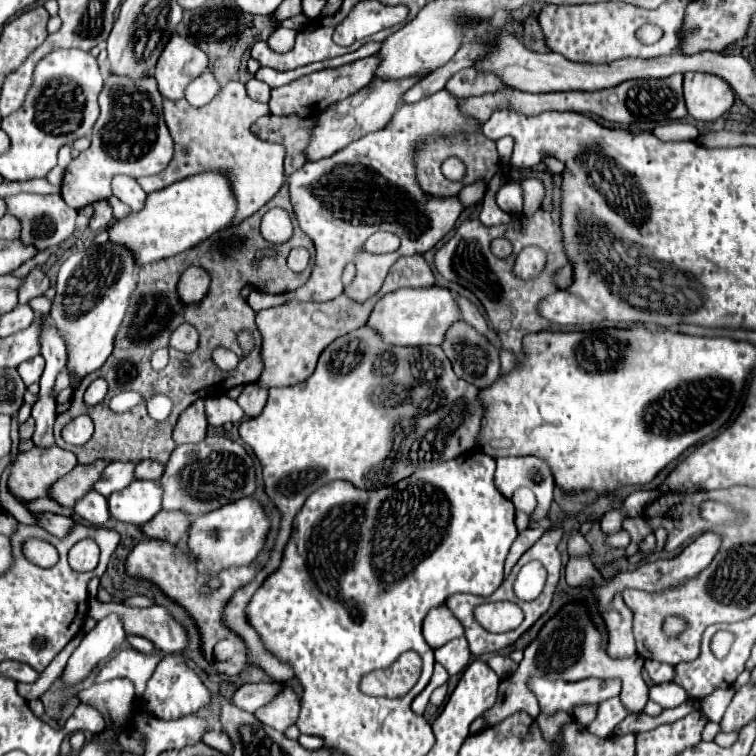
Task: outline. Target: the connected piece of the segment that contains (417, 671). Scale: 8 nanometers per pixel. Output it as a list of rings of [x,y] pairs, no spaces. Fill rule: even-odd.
[[[415,651],[403,653],[393,667],[371,671],[361,677],[359,689],[375,697],[403,697],[411,691],[421,675],[421,657]]]

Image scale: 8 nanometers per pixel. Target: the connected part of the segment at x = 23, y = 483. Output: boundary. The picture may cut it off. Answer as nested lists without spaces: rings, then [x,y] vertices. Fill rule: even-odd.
[[[37,447],[17,453],[9,467],[7,487],[17,499],[47,497],[47,489],[67,475],[77,465],[71,451],[51,447],[51,451],[39,451]]]

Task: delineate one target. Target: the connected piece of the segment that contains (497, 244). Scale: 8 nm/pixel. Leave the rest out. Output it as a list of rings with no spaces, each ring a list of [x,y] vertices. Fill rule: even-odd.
[[[495,239],[491,243],[491,251],[497,255],[497,257],[509,257],[511,251],[513,251],[513,245],[507,241],[507,239]]]

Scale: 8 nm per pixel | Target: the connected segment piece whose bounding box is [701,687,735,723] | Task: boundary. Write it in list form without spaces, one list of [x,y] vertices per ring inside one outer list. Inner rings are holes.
[[[733,687],[719,689],[719,691],[711,693],[707,699],[701,701],[701,711],[707,715],[709,721],[719,723],[721,717],[723,717],[723,713],[725,713],[725,709],[727,709],[727,705],[731,703],[733,695],[735,695],[735,689]]]

